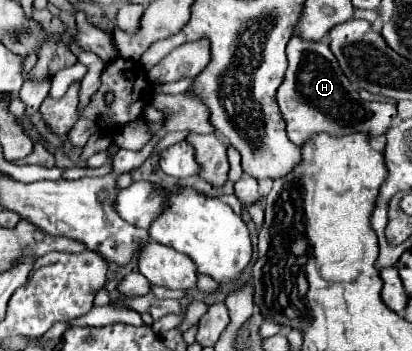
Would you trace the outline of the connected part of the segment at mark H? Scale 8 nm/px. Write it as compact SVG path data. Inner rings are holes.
M294 35L286 47L288 69L282 85L278 87L278 105L286 121L286 131L292 143L302 145L320 131L332 135L348 135L366 131L370 137L384 135L396 119L396 103L392 101L362 101L358 91L342 73L334 53L322 41L302 41Z

